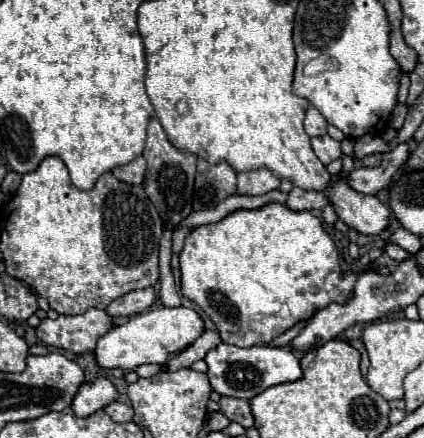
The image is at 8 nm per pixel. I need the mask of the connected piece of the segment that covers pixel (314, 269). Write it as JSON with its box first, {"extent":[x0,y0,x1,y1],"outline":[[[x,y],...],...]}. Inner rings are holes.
{"extent":[180,202,358,348],"outline":[[[270,202],[262,208],[256,208],[256,210],[236,210],[232,214],[228,214],[226,218],[222,218],[220,222],[214,222],[214,224],[204,224],[204,226],[198,226],[194,228],[186,240],[184,240],[184,250],[180,252],[180,272],[182,272],[182,284],[180,284],[180,292],[182,296],[186,296],[188,300],[192,300],[206,316],[210,316],[218,330],[220,330],[220,338],[228,344],[234,344],[234,346],[242,346],[242,348],[248,348],[248,346],[262,346],[262,344],[268,344],[272,342],[276,336],[284,334],[288,328],[292,328],[298,320],[306,320],[310,318],[316,310],[332,304],[332,302],[346,302],[346,298],[352,294],[354,290],[354,282],[356,282],[356,276],[358,274],[342,274],[340,270],[340,262],[338,262],[338,252],[336,252],[336,244],[334,240],[326,234],[322,222],[310,214],[308,210],[302,210],[302,212],[294,212],[290,210],[286,204],[278,204],[278,202]]]}

